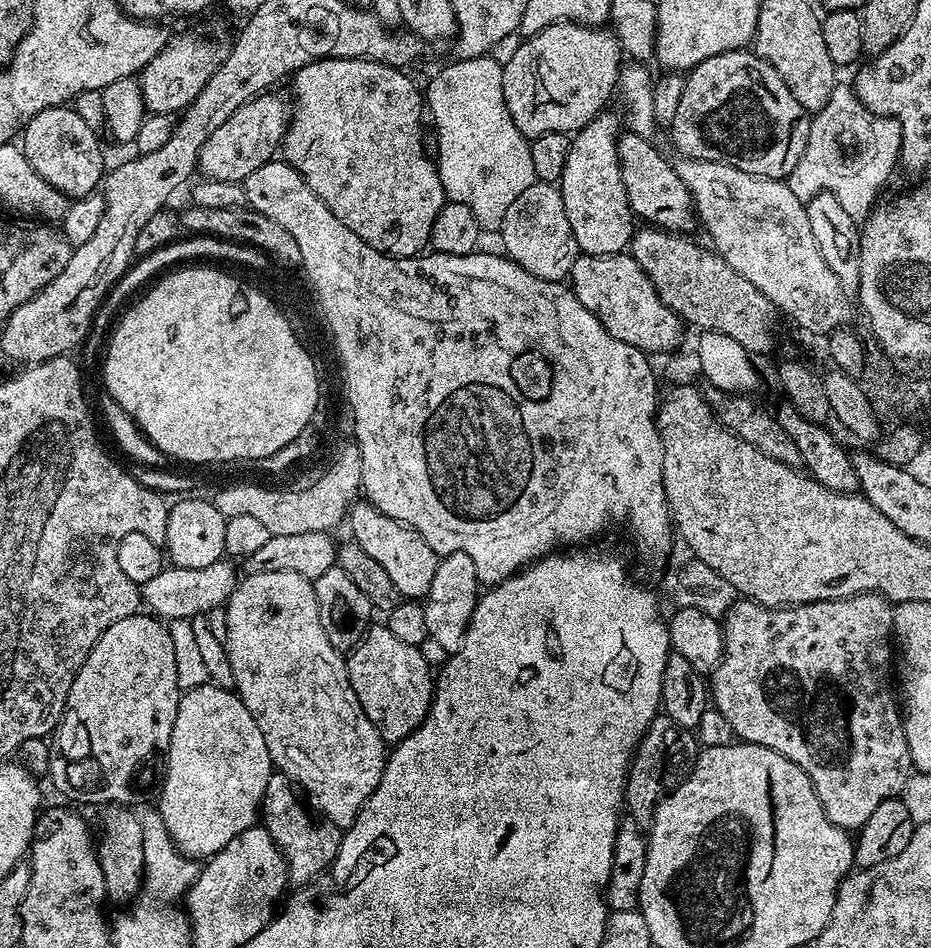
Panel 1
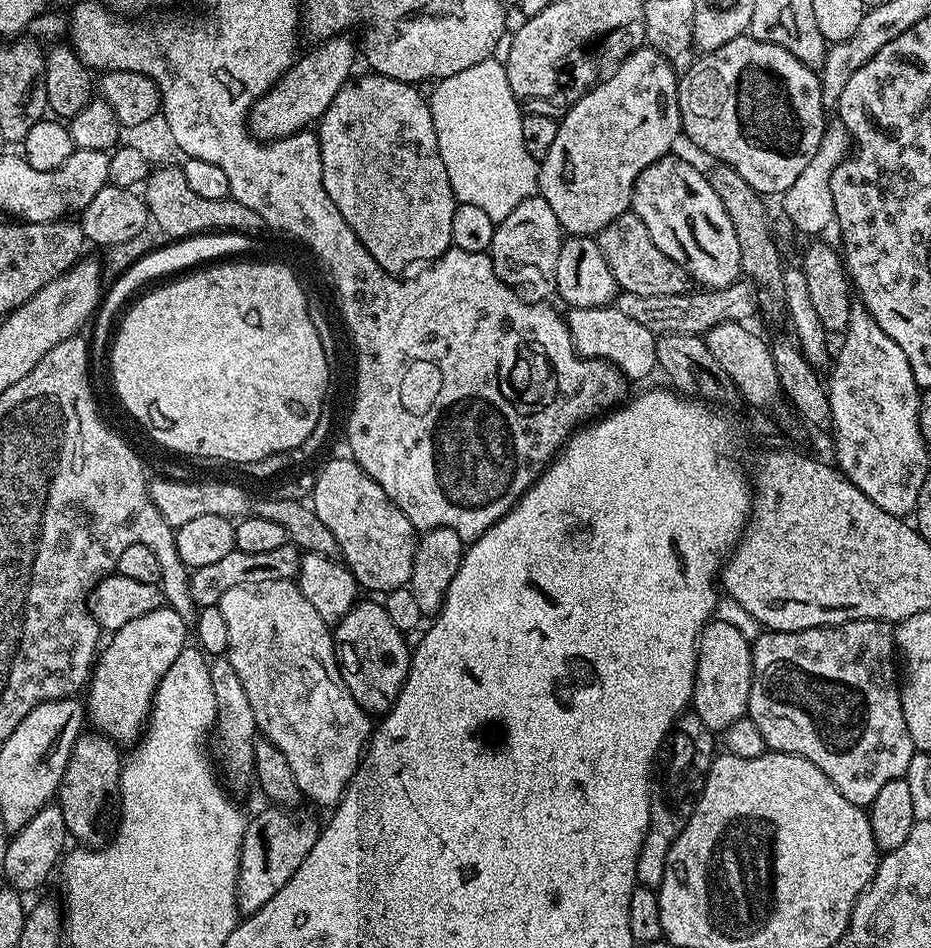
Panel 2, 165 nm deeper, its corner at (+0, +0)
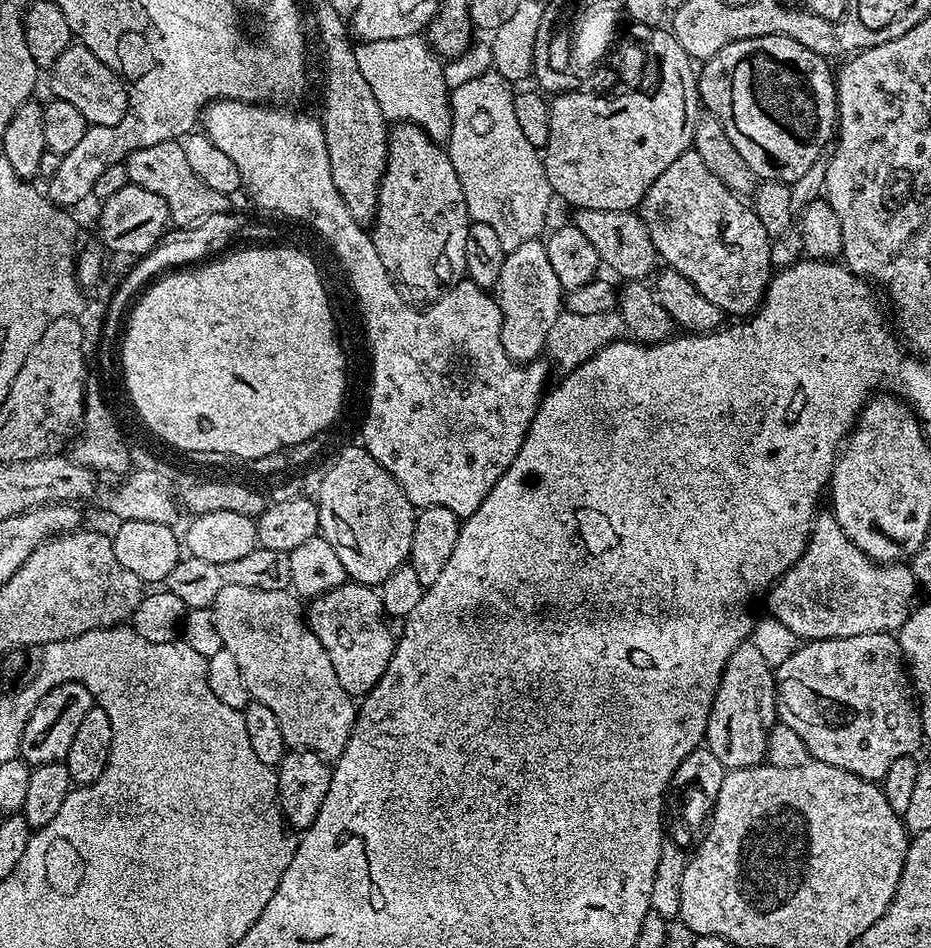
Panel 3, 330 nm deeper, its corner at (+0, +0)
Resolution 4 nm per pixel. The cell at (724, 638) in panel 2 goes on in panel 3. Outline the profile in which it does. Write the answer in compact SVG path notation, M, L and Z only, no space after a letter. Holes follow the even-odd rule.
M739 644L722 670L718 690L710 706L710 718L704 731L706 747L718 762L722 762L725 770L753 768L755 764L765 763L768 732L777 722L774 668L767 664L754 644Z

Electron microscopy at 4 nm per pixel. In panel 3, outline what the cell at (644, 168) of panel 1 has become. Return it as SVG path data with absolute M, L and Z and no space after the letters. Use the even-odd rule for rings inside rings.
M694 150L684 152L678 158L674 158L674 162L670 162L670 166L666 166L666 170L662 170L662 174L658 174L658 178L654 178L654 186L650 186L650 190L646 190L644 200L641 202L638 215L644 219L645 224L650 230L650 238L656 247L656 255L667 267L678 270L687 280L694 282L694 286L698 286L698 290L707 300L714 302L714 306L718 306L721 313L732 315L732 318L744 318L756 311L764 300L764 291L768 289L768 282L774 275L774 267L771 264L771 244L772 240L766 234L766 229L762 227L762 222L758 222L758 214L750 207L741 197L735 196L726 186L722 186L722 182L718 182L718 178L714 174L710 174L710 170L706 167L702 158L698 158L698 154Z

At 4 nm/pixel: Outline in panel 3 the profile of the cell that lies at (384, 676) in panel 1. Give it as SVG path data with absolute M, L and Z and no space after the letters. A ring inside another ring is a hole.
M346 582L326 594L315 597L307 605L306 619L308 628L322 642L322 650L330 654L330 662L334 662L334 674L338 674L338 686L346 690L353 698L363 698L368 691L386 674L386 666L390 666L392 651L396 648L396 641L392 640L390 633L386 630L384 621L384 607L380 601L380 593L373 585Z

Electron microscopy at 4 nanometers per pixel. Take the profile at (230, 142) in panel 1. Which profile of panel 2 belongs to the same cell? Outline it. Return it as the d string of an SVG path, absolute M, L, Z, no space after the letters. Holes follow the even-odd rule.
M341 34L331 36L329 40L321 40L308 53L297 55L292 65L288 67L284 73L278 78L278 82L269 92L262 94L262 98L258 98L252 104L252 110L248 113L248 126L253 136L257 140L270 141L281 140L295 132L305 131L309 126L315 125L320 117L324 115L325 110L330 106L330 102L334 102L334 94L338 94L338 90L342 90L342 86L353 79L354 71L352 67L356 64L356 56L358 60L358 48L352 45L351 35Z

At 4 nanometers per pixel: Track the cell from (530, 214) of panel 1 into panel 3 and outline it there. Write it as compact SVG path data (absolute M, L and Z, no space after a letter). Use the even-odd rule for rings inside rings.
M543 239L522 242L522 246L505 255L494 295L502 314L502 350L506 350L508 357L517 364L527 364L537 359L547 346L550 326L562 311L562 289L558 274L554 274L550 266Z

